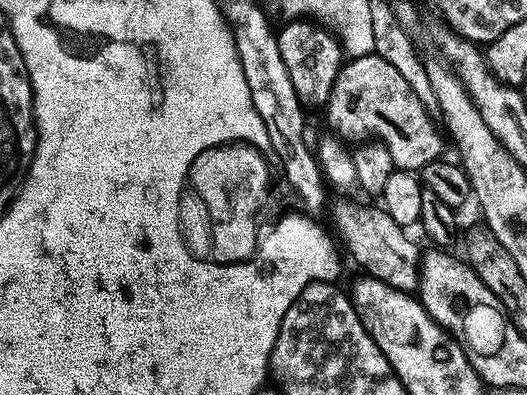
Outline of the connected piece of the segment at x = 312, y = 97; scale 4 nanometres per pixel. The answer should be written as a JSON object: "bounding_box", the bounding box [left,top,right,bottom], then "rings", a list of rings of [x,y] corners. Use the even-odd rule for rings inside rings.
{"bounding_box":[277,19,344,110],"rings":[[[291,19],[286,24],[283,30],[281,28],[278,30],[277,36],[281,47],[281,59],[285,59],[285,68],[289,71],[289,80],[293,82],[293,91],[297,91],[297,99],[308,110],[322,110],[333,91],[333,83],[337,79],[339,70],[344,64],[343,49],[340,48],[335,34],[330,29],[325,29],[310,19]]]}

